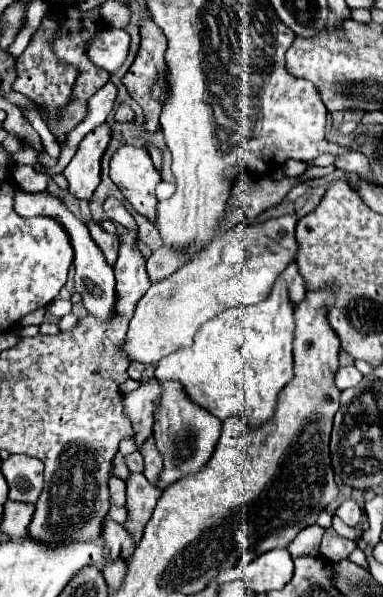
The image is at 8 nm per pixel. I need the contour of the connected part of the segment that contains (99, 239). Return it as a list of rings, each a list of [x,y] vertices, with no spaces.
[[[95,221],[89,223],[89,233],[91,233],[95,245],[103,251],[105,261],[113,267],[115,261],[117,261],[117,249],[119,249],[119,239],[117,239],[117,235],[109,235],[109,233],[105,233],[105,231],[101,229],[101,225],[95,223]]]

